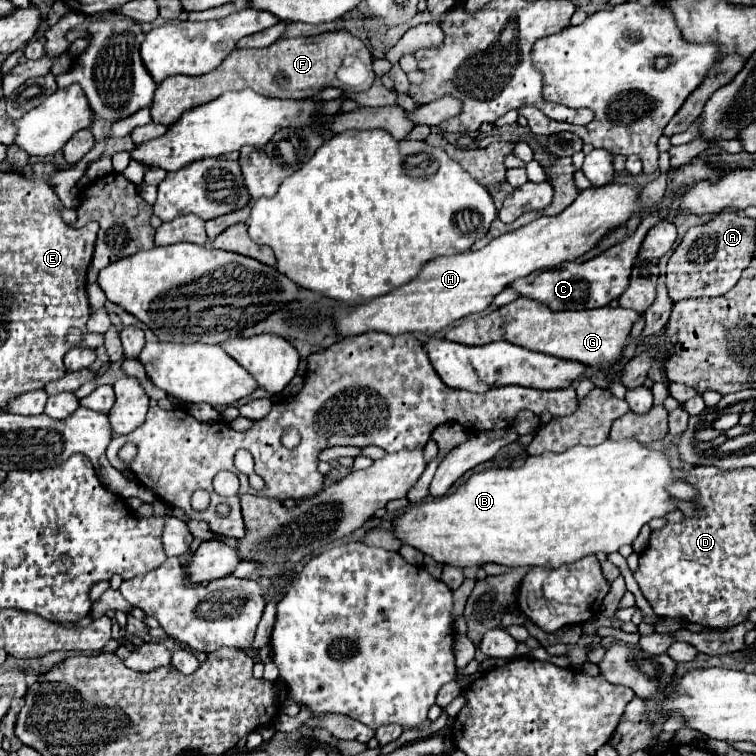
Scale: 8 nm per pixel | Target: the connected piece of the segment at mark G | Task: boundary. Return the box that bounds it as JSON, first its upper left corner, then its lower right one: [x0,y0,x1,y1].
[447,297,641,371]

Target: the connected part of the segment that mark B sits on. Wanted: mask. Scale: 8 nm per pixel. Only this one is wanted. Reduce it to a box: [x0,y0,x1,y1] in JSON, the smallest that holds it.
[395,439,677,567]

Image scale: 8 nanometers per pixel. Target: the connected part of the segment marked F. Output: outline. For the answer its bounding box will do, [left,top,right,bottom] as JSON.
[151,31,371,127]

